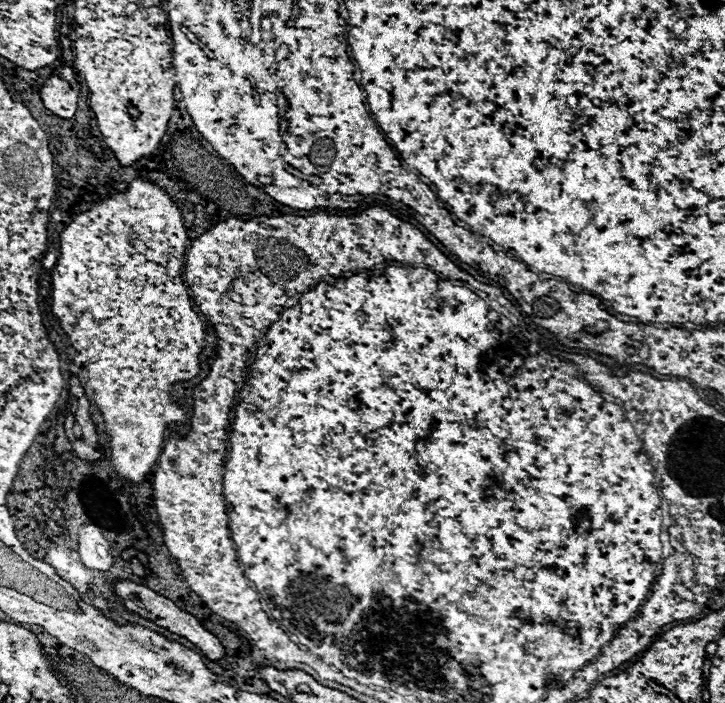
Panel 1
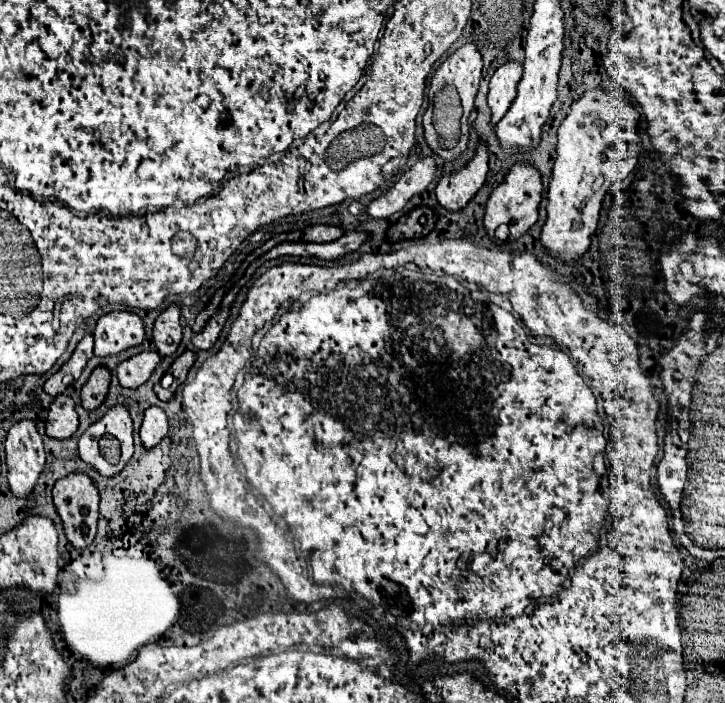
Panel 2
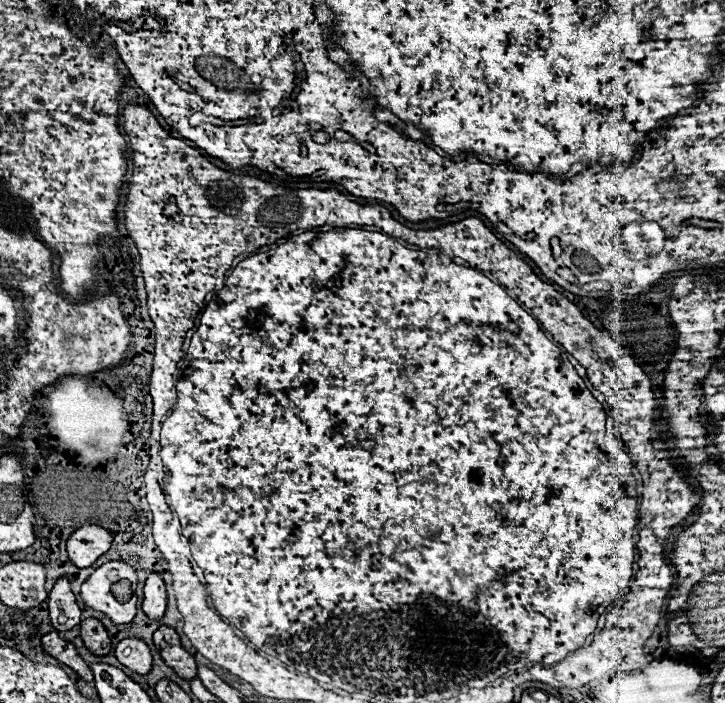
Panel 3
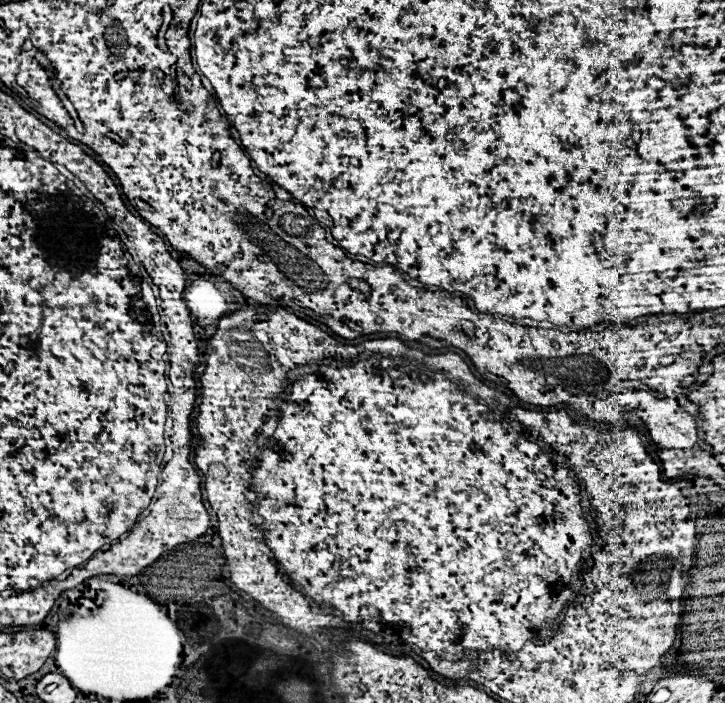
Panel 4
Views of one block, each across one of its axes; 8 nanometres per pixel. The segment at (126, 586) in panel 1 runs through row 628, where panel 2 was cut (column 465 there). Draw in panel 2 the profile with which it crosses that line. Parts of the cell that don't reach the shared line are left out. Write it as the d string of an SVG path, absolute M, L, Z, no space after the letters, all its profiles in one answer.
M478 142L476 156L456 174L444 174L436 186L438 204L450 212L462 210L482 188L488 172L488 148Z

